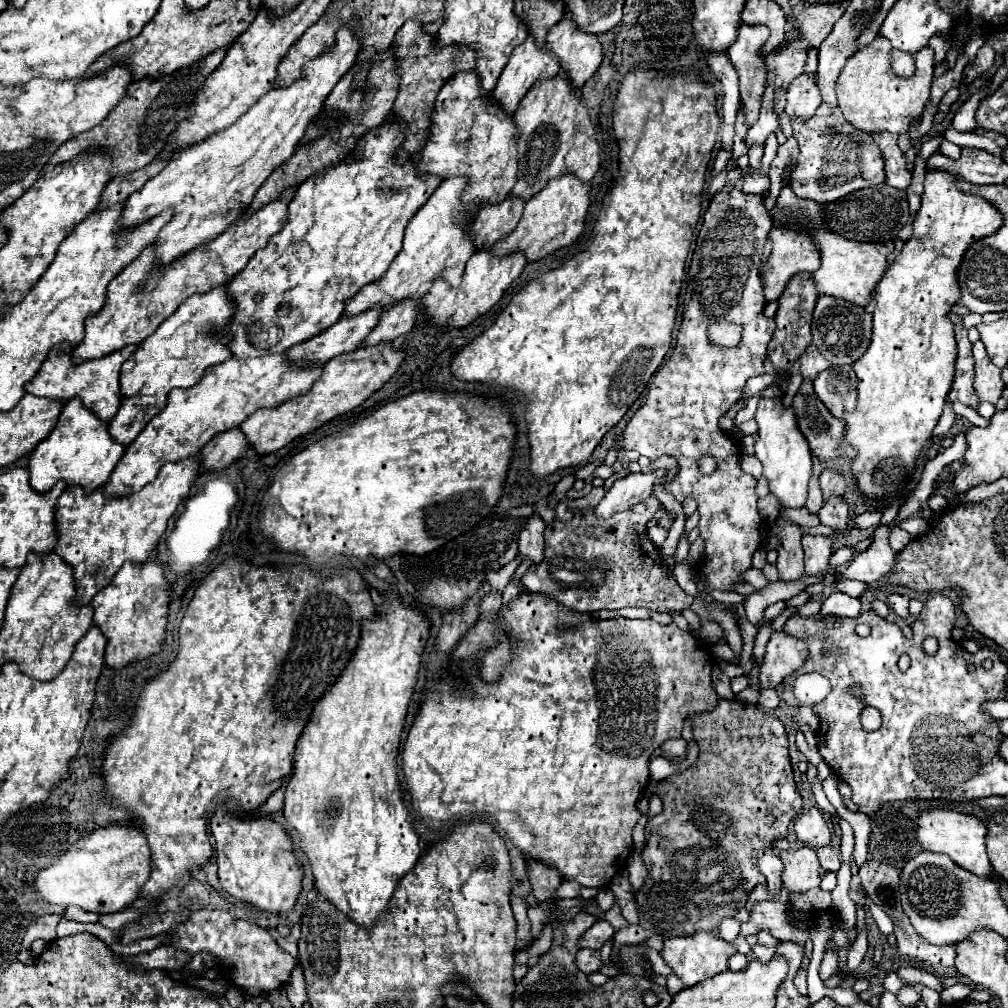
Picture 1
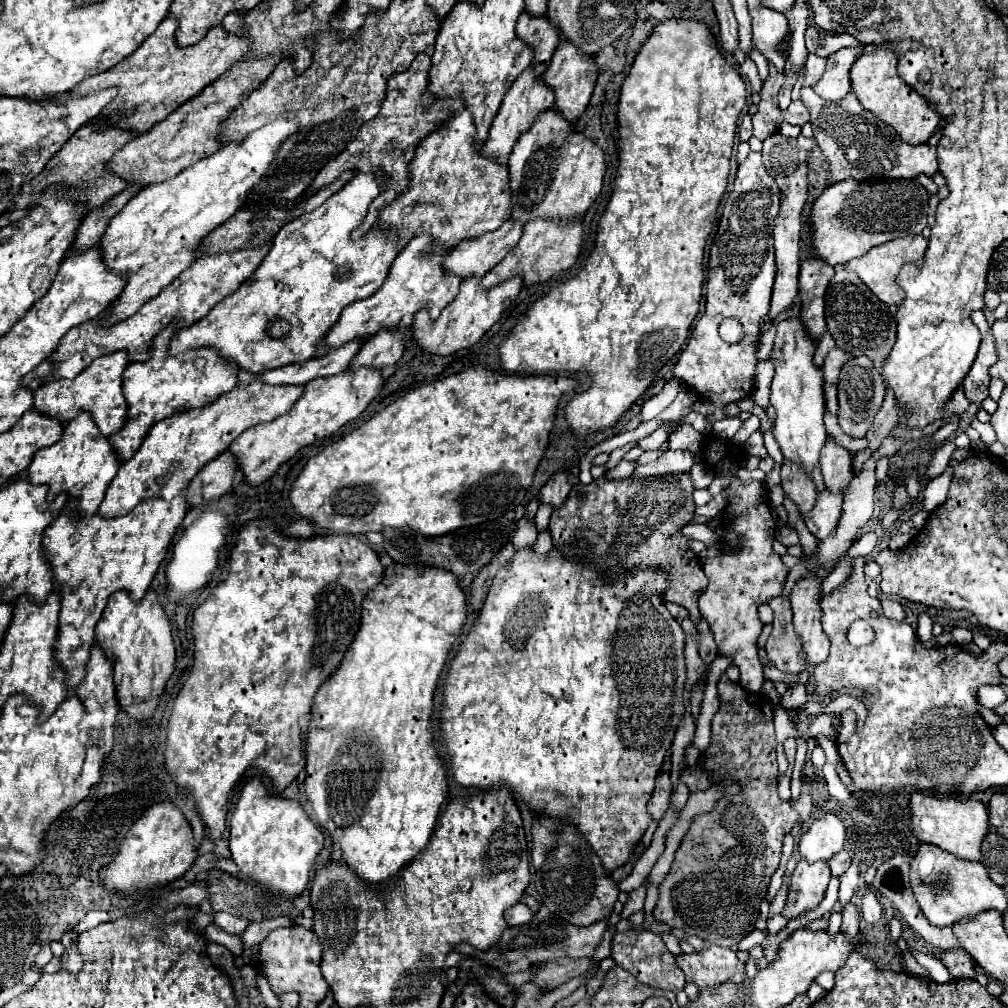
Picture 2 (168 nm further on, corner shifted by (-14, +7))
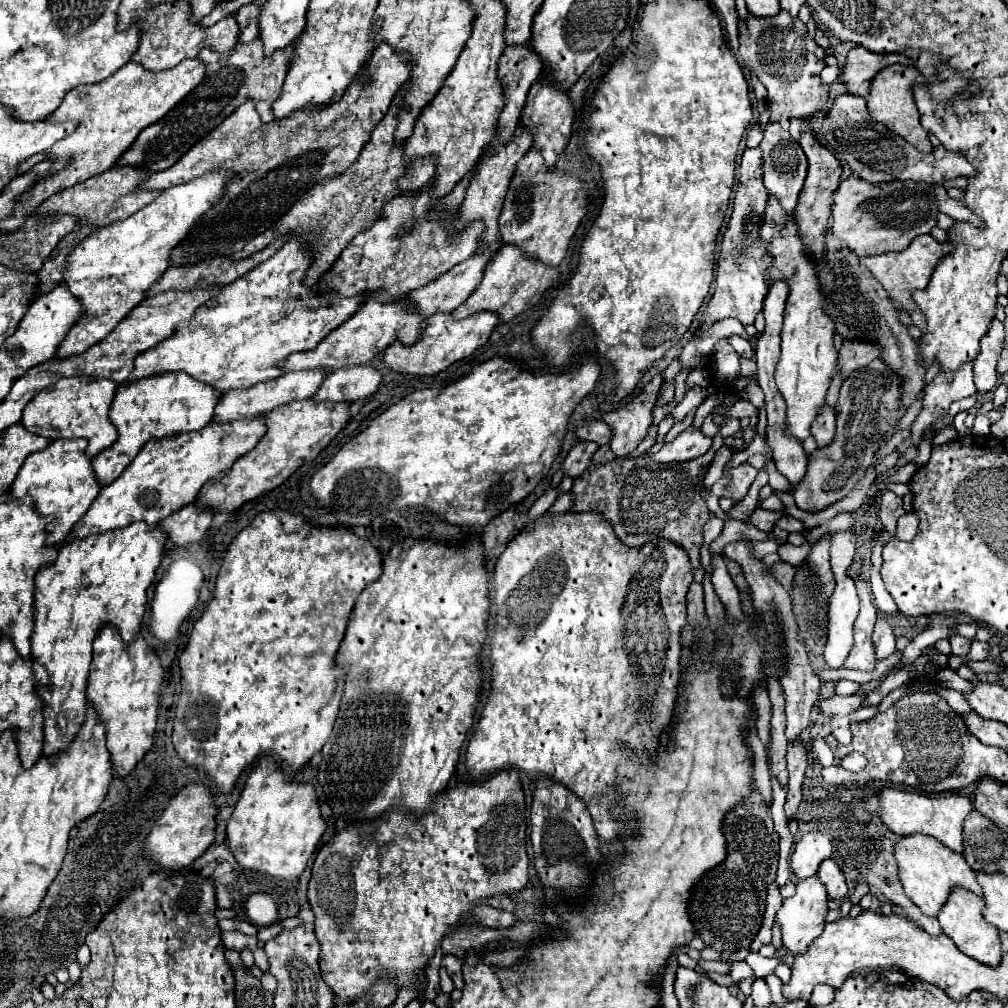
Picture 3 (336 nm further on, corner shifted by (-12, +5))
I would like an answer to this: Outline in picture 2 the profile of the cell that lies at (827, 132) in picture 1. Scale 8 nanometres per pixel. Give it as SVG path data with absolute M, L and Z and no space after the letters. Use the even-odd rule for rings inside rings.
M808 86L802 88L802 102L810 108L810 124L814 130L814 138L820 144L822 152L830 164L830 176L834 182L844 180L848 176L856 180L868 180L876 176L884 178L916 178L918 174L932 176L938 172L938 156L936 148L928 144L910 146L898 138L898 132L882 122L872 112L864 110L854 92L838 102L826 102L816 96L816 92Z

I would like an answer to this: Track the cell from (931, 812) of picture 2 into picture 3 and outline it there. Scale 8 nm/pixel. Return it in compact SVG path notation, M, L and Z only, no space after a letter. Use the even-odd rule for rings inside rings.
M886 788L880 794L880 818L882 822L898 836L910 836L910 834L924 834L940 840L950 850L964 854L964 820L974 810L974 804L966 796L958 796L957 793L929 795L924 793L904 792Z

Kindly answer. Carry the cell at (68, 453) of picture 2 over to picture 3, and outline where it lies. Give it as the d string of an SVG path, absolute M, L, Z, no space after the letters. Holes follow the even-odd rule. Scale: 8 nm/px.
M60 438L50 442L46 450L28 456L10 488L14 498L24 498L26 494L30 494L36 510L42 516L54 516L52 524L48 524L50 546L60 544L72 532L74 524L86 514L102 488L94 474L92 458L86 454L86 446L86 438Z

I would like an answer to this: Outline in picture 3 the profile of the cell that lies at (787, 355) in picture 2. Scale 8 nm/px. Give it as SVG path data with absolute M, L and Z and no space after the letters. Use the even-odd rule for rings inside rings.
M772 196L768 198L768 210L764 226L760 230L762 238L770 242L770 254L774 258L772 270L768 270L768 284L772 284L772 278L776 278L776 274L784 274L784 278L788 278L790 284L790 296L784 310L784 326L780 332L782 354L776 364L774 378L780 394L788 404L784 434L802 442L810 436L810 426L824 406L826 392L836 370L836 350L832 340L834 330L832 320L824 314L824 294L820 294L816 266L804 254L794 216L792 222L788 222L788 218L784 218L784 210L780 210L780 204Z

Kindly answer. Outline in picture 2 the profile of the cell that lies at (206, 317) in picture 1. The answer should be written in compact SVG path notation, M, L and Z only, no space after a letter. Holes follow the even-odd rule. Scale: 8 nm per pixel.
M174 328L162 330L150 348L150 360L144 364L130 364L122 374L122 394L126 396L128 418L122 430L108 438L110 446L118 452L118 456L122 456L122 462L130 460L136 454L144 436L156 422L170 418L182 410L212 404L214 400L218 400L218 396L230 392L238 382L236 364L220 360L214 348L190 348L188 352L182 352L178 356L170 356L168 344L174 334Z

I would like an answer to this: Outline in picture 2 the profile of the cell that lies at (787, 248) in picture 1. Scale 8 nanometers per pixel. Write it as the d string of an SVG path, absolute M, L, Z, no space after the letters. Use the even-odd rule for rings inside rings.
M842 180L828 186L814 202L810 214L812 248L814 254L828 264L846 264L852 258L866 254L870 248L902 238L920 234L926 228L928 192L918 180Z

